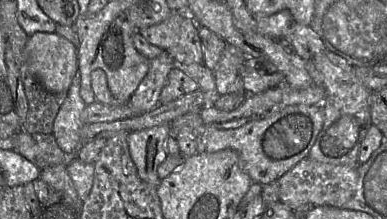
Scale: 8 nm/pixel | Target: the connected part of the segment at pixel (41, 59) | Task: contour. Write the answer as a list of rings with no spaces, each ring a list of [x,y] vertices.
[[[36,32],[25,48],[27,67],[44,89],[67,93],[77,74],[77,47],[55,32]]]

